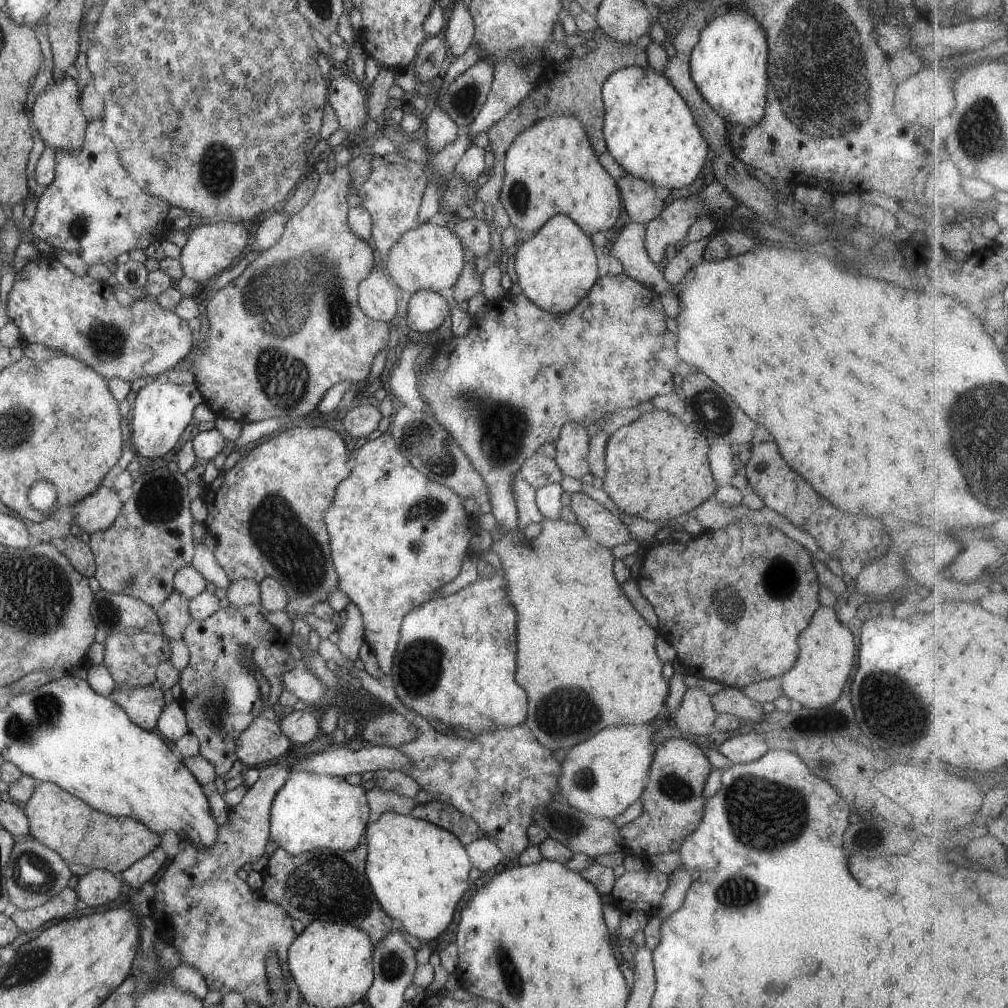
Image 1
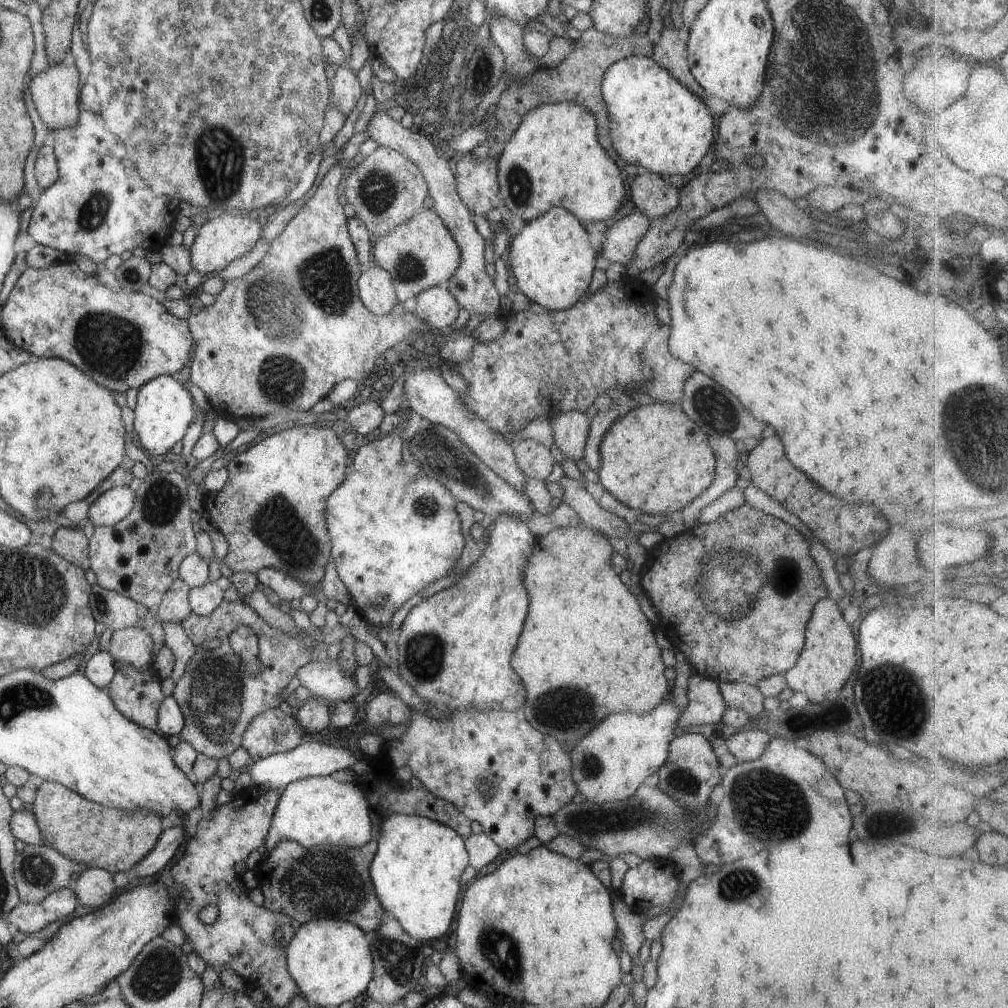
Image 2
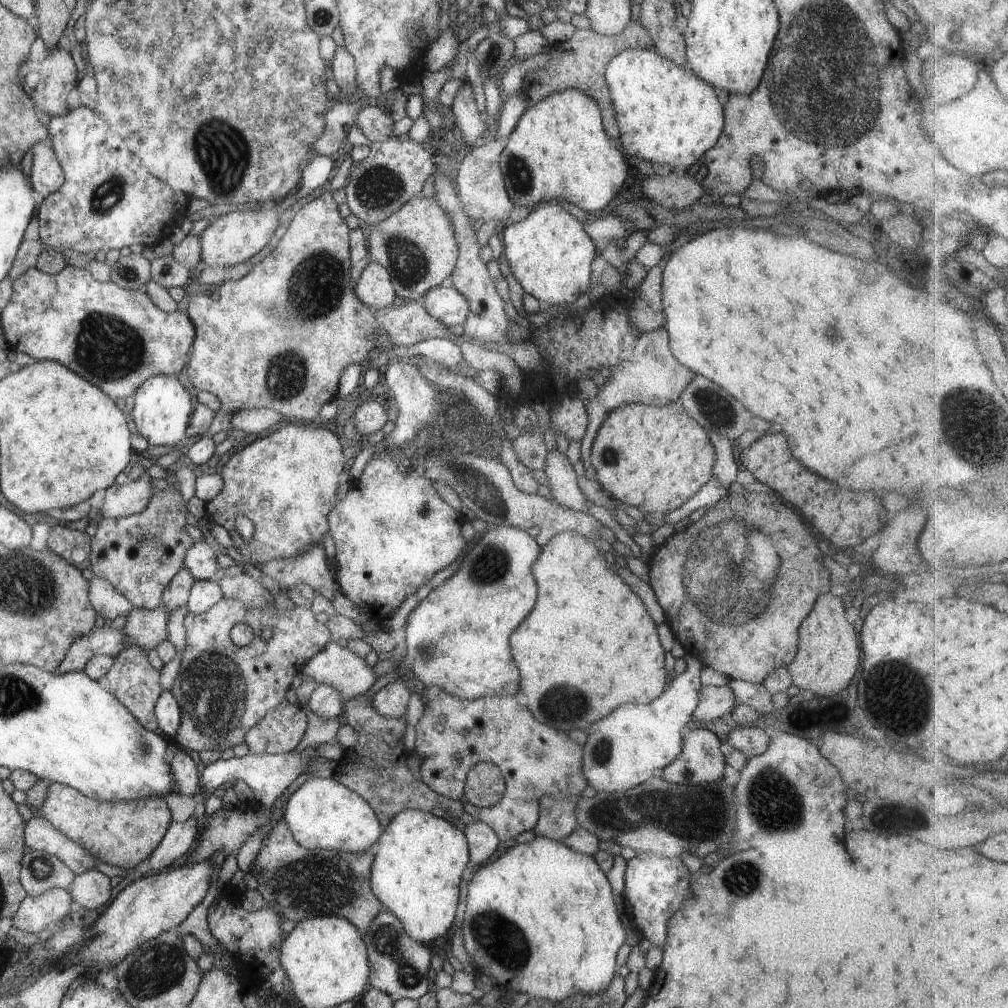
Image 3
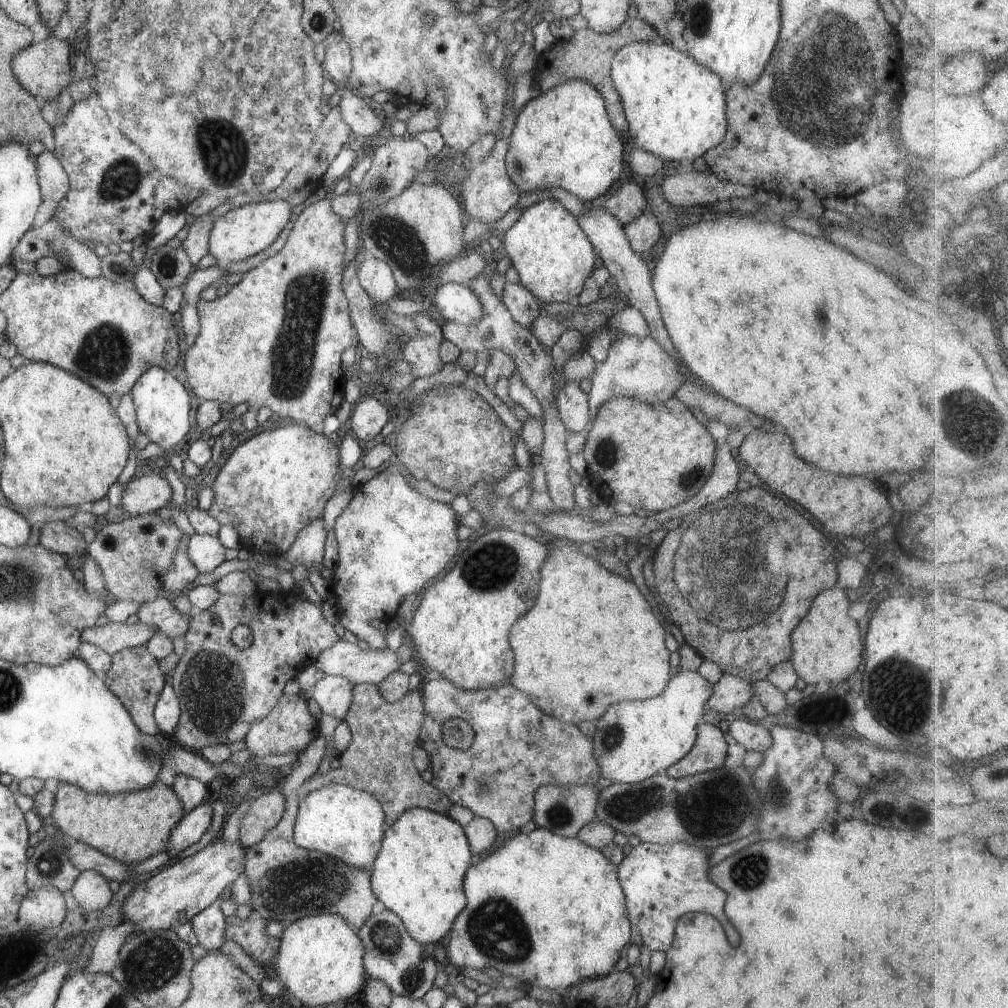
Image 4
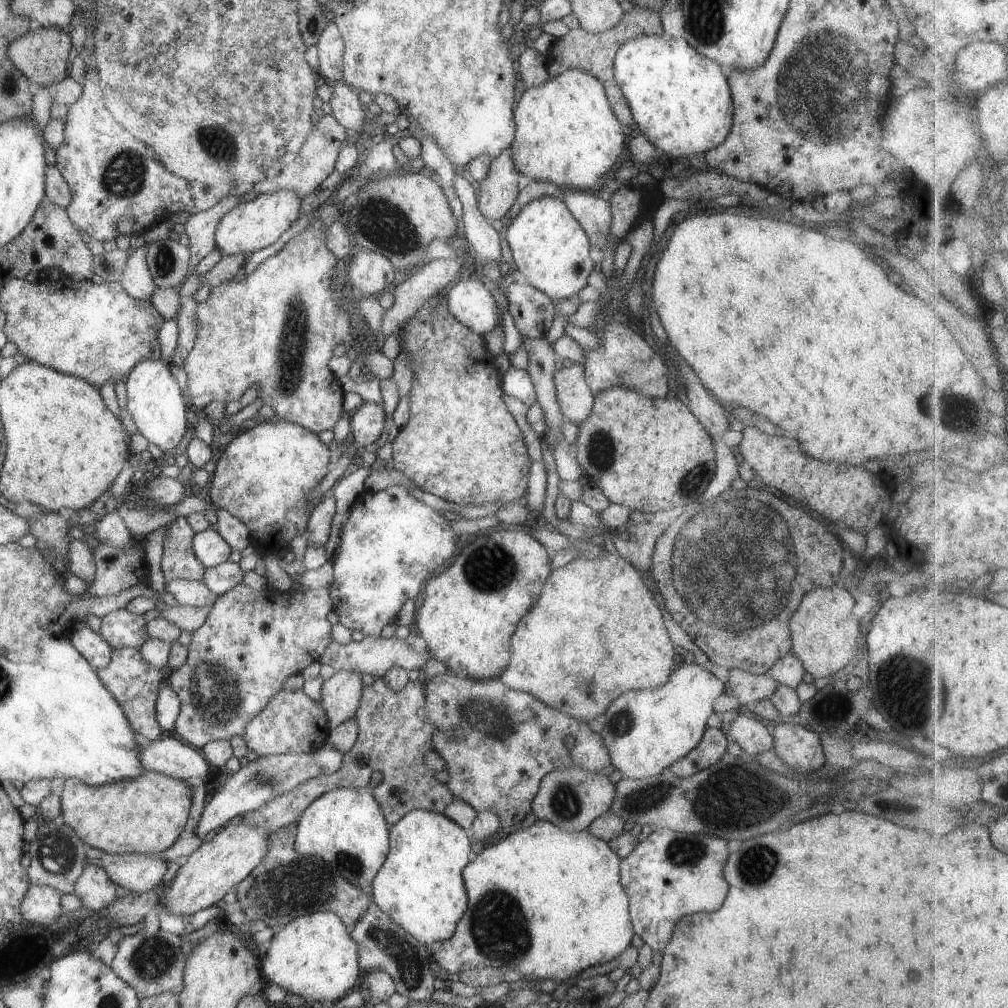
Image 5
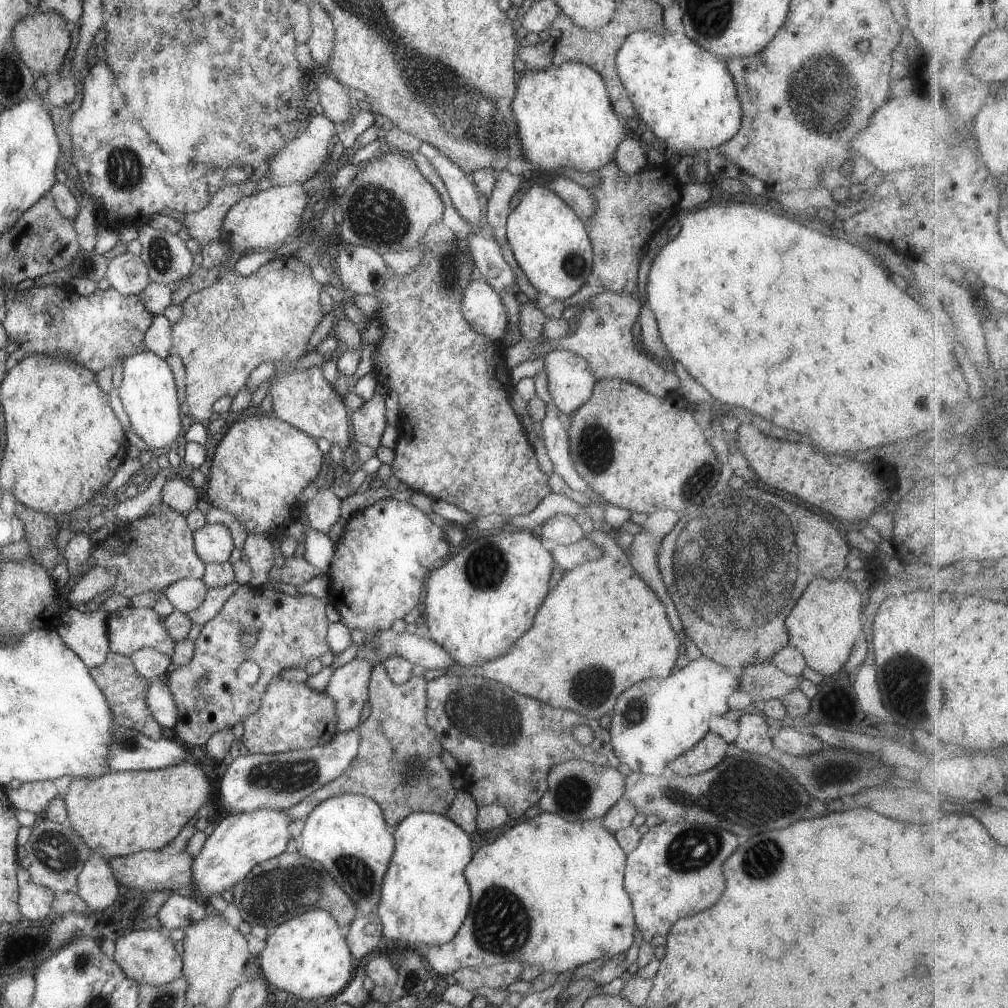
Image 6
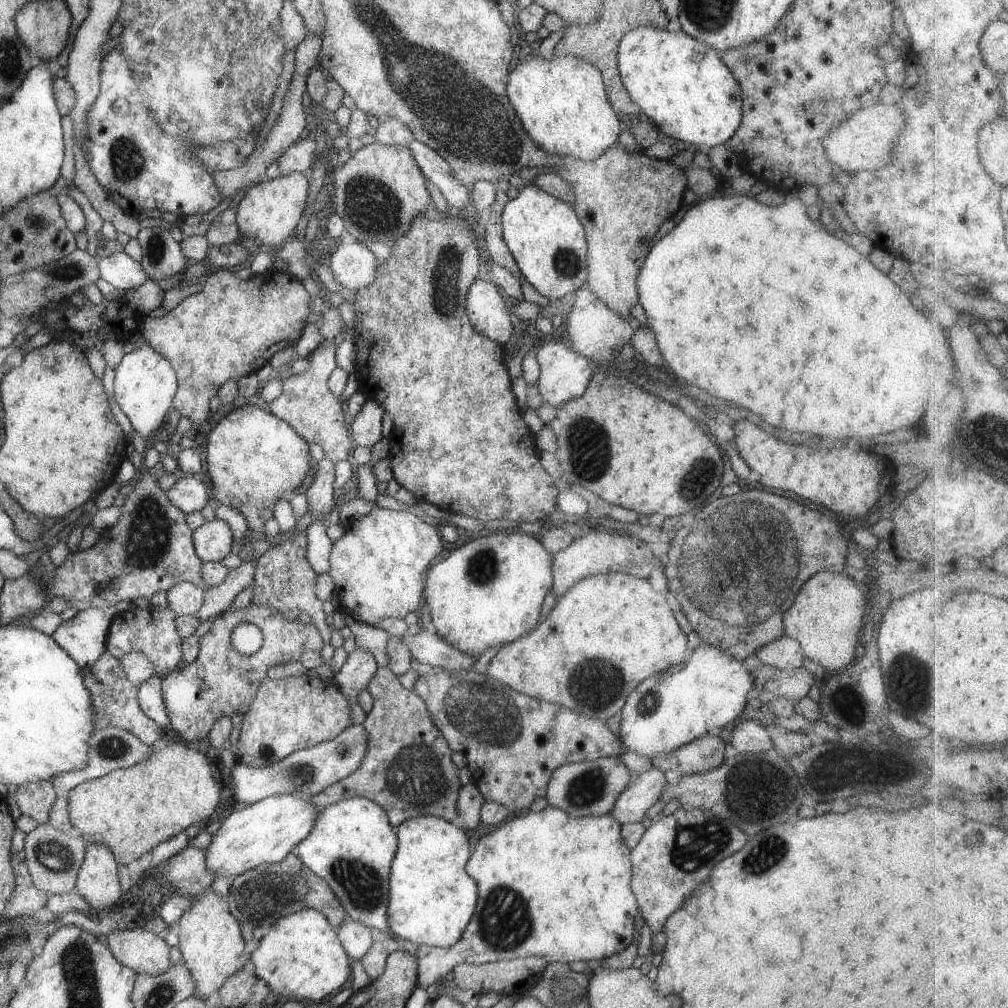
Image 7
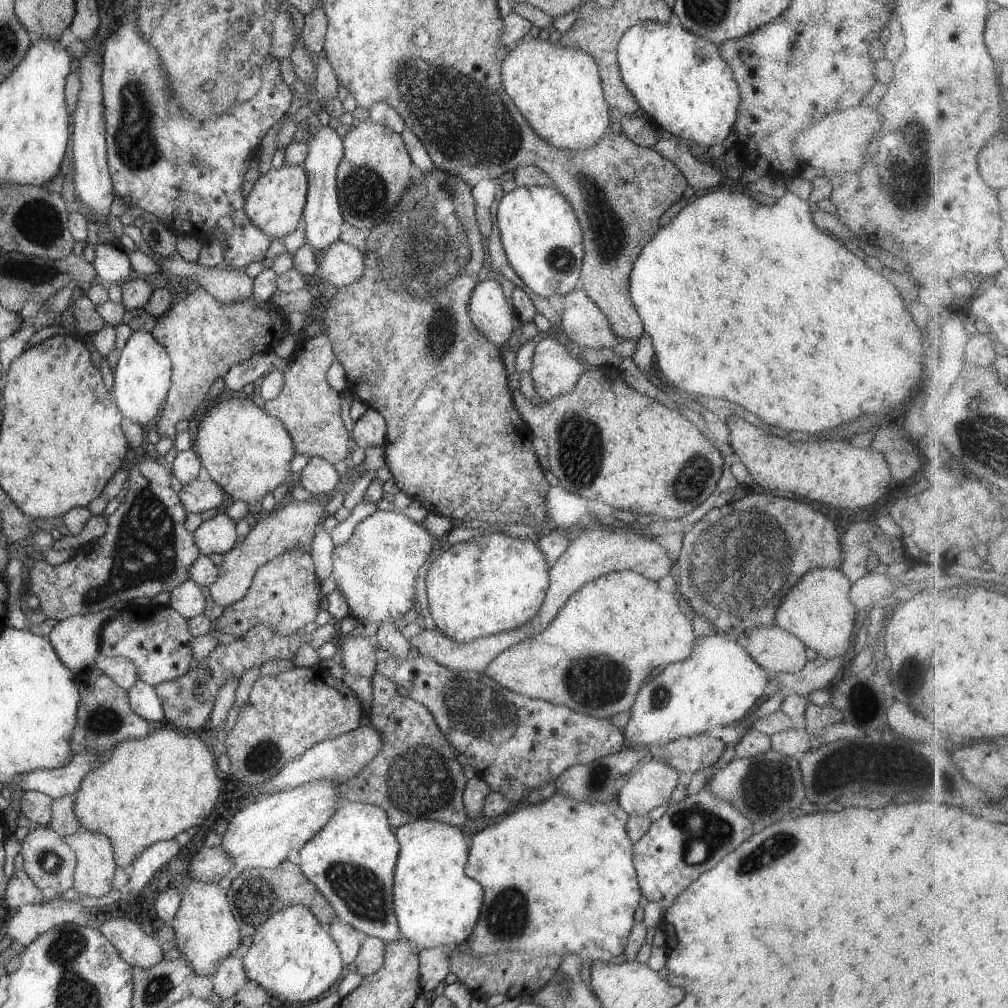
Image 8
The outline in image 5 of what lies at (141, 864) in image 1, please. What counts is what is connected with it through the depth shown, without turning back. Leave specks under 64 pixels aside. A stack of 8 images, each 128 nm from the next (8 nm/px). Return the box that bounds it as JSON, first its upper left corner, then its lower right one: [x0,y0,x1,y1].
[193,745,344,840]

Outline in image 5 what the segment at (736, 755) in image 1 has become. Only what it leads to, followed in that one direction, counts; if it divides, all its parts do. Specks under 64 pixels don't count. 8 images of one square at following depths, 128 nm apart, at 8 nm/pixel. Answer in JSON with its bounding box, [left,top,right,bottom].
[727,715,773,755]

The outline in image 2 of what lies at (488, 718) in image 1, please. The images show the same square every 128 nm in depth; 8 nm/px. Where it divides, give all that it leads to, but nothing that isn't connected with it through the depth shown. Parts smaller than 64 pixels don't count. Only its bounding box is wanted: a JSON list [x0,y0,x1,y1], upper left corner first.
[396,276,661,712]

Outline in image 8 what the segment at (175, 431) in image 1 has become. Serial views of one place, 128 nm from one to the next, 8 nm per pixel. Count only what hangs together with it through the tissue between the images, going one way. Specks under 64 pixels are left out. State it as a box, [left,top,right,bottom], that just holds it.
[111,330,172,432]

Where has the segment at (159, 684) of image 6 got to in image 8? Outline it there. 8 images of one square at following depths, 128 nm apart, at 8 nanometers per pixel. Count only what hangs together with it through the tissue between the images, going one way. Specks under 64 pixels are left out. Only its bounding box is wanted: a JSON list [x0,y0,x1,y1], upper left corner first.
[127,679,164,725]

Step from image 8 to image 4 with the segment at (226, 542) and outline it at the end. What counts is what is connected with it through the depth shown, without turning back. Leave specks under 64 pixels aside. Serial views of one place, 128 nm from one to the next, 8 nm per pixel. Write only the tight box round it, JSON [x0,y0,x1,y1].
[187,534,225,573]

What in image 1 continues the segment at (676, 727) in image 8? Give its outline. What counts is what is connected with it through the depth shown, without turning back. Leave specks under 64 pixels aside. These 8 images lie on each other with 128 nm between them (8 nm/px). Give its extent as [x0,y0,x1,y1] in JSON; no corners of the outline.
[558,721,656,819]

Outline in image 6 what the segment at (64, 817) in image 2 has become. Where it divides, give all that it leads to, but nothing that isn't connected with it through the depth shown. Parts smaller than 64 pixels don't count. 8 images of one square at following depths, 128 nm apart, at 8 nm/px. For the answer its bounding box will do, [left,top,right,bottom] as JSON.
[63,760,209,859]

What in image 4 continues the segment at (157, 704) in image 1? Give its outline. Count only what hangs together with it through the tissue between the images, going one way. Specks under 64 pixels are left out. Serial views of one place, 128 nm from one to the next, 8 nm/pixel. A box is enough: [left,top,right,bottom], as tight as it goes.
[101,645,167,736]

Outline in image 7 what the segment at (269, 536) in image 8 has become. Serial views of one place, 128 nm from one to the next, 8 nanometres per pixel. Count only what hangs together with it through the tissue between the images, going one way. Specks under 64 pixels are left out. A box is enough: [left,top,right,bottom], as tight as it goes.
[193,560,255,621]

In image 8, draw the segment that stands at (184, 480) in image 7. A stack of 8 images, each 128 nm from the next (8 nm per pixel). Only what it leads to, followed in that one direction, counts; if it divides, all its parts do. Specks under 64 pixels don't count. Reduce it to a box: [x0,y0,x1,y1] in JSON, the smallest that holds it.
[177,478,228,513]

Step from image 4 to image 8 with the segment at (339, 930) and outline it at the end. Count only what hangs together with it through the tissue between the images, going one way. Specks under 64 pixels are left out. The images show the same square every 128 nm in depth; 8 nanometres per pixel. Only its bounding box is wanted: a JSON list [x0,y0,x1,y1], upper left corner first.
[242,905,345,1007]

